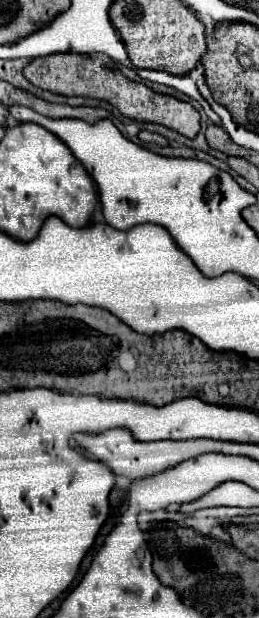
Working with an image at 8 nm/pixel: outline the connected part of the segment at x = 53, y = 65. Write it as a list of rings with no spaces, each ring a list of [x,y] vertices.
[[[49,54],[43,58],[31,60],[25,70],[25,78],[49,92],[55,94],[67,94],[67,96],[91,96],[91,98],[101,98],[113,104],[123,116],[139,120],[139,122],[157,122],[163,124],[187,138],[195,138],[199,132],[199,112],[183,100],[177,100],[167,94],[153,92],[145,84],[139,82],[129,82],[123,74],[117,74],[113,68],[113,60],[107,58],[105,54]]]

